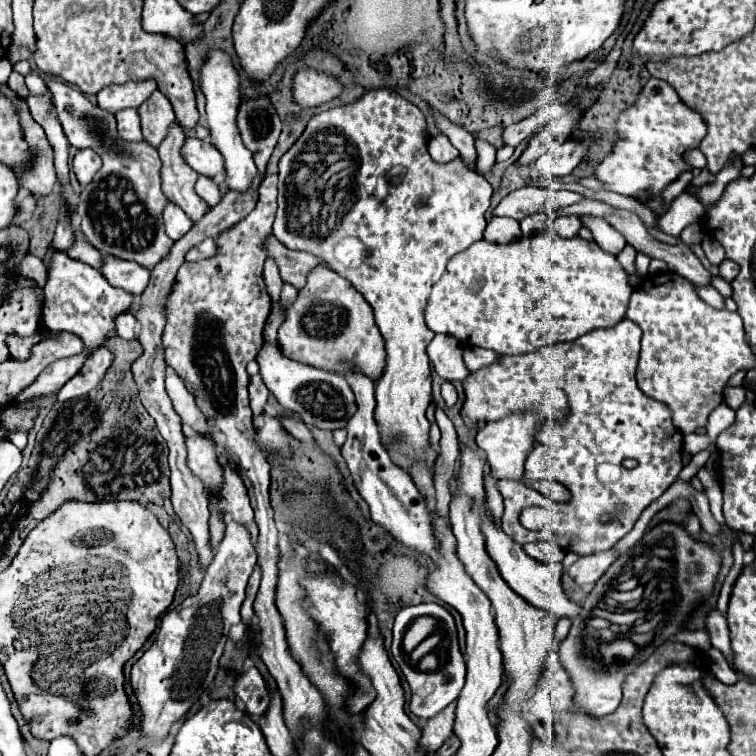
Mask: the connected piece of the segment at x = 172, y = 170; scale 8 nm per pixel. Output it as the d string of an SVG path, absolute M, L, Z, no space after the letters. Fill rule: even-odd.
M175 121L169 127L169 133L165 135L165 141L161 141L161 145L157 147L159 157L163 161L161 191L171 203L179 205L191 221L197 223L209 211L209 205L205 205L205 201L201 201L201 197L193 191L199 173L181 159L179 151L183 141L185 141L185 131L181 131L181 125L177 125Z

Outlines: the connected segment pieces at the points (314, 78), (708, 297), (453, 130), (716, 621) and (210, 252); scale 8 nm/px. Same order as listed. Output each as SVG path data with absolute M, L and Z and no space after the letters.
M301 69L293 81L293 97L303 107L315 107L331 101L341 93L341 85L335 77L315 69Z
M693 285L693 287L695 287L695 291L699 293L699 297L701 297L703 301L707 301L711 307L723 309L723 297L721 297L721 293L719 293L713 285L703 285L703 287Z
M435 111L437 117L437 127L441 129L443 135L449 137L453 147L459 151L461 159L465 165L475 165L477 163L477 149L475 149L475 139L471 133L467 133L463 127L453 125L449 119L445 119L441 113Z
M717 609L711 611L709 617L707 617L707 633L709 633L709 637L711 637L711 645L713 645L715 649L719 649L719 651L727 657L729 665L733 667L733 651L731 651L727 621L725 621L725 617L723 617Z
M205 239L203 243L199 243L197 247L193 247L189 253L187 253L187 261L203 261L203 259L209 259L209 257L215 257L217 253L217 241L215 239Z

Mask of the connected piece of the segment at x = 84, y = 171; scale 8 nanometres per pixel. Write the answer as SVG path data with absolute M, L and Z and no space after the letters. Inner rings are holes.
M79 149L73 159L73 171L79 179L79 183L85 187L91 183L95 173L101 169L101 157L93 149Z

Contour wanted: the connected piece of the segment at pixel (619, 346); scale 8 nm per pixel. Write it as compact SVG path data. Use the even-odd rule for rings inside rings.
M623 319L615 325L615 329L593 329L591 333L567 341L567 343L555 343L541 347L539 351L527 353L527 355L505 355L497 363L479 369L471 377L463 381L465 385L465 405L463 405L463 417L469 423L483 423L507 417L509 413L517 413L523 409L529 409L531 405L539 405L545 391L561 389L569 397L569 415L565 423L547 421L539 429L539 443L535 443L535 449L529 453L525 461L525 479L527 481L541 481L541 479L555 479L569 487L571 501L569 503L553 503L545 495L529 495L529 505L543 507L551 511L549 525L543 525L539 531L533 531L533 537L527 541L555 541L565 551L577 553L577 555L591 555L599 551L611 549L621 537L625 537L645 507L649 507L657 497L665 493L665 489L677 479L681 465L683 451L683 435L671 423L671 415L667 405L661 405L659 401L647 397L635 381L635 361L639 359L639 339L641 329L629 321ZM623 459L635 459L639 467L625 469L621 467L621 479L613 483L601 483L595 475L597 465L611 463L621 465ZM611 515L613 521L603 523L601 517Z

